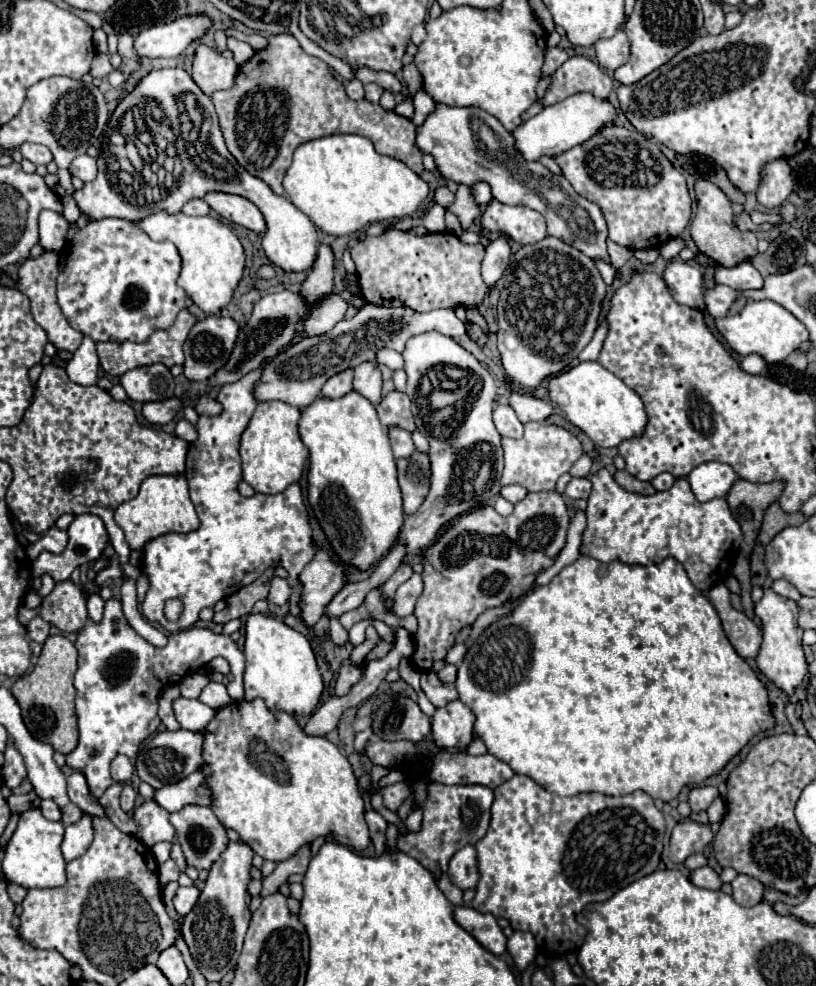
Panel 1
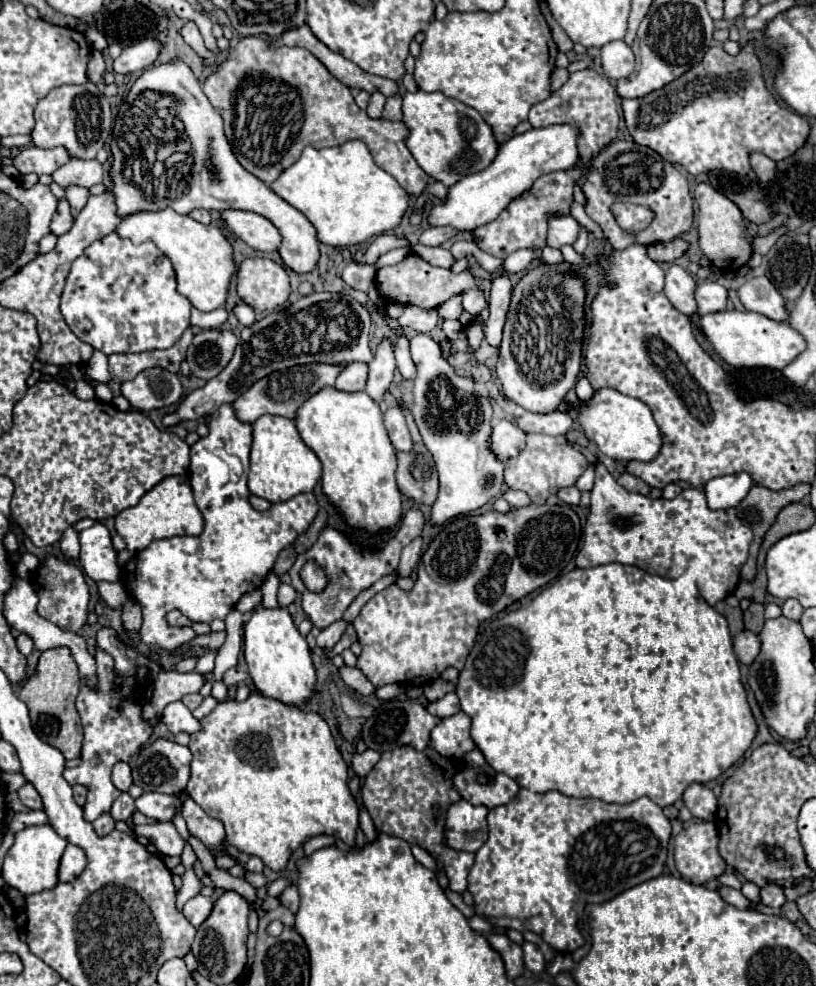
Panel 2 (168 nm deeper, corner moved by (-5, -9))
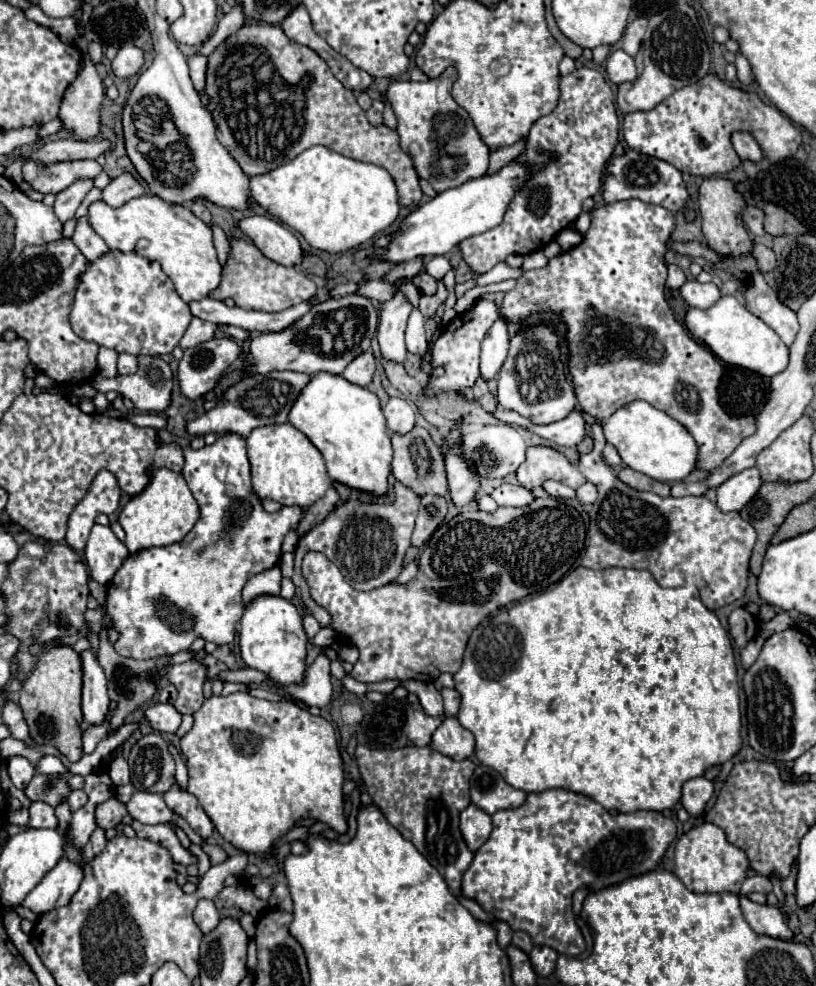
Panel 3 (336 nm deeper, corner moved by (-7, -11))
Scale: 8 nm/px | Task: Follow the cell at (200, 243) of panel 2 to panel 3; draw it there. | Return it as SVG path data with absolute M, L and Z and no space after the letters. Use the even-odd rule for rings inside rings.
M149 193L127 201L119 209L111 209L107 203L97 201L89 207L89 221L109 249L133 251L139 237L147 239L149 243L143 249L143 255L161 263L163 271L173 281L177 295L185 303L209 297L209 293L221 283L223 267L213 245L213 231L183 205L169 205Z

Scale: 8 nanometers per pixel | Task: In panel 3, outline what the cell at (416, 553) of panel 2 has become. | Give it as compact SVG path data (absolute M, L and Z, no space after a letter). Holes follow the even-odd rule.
M423 495L421 497L421 509L417 515L417 525L411 537L413 547L423 547L429 537L435 533L435 529L443 523L445 515L449 509L447 497L437 497L437 495Z

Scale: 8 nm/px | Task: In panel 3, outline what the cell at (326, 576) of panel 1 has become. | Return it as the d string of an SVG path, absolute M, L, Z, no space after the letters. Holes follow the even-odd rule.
M395 483L395 501L389 505L375 505L375 503L361 503L361 501L347 501L333 509L323 523L313 527L305 537L299 539L295 549L295 573L293 583L301 591L301 599L311 611L311 615L319 621L321 627L331 625L331 615L319 607L311 595L305 579L301 577L301 559L309 551L319 551L327 555L343 575L347 575L345 565L353 565L353 587L361 591L371 591L383 587L397 579L403 569L405 551L411 547L411 533L415 527L415 517L419 513L419 495L415 495L409 487Z

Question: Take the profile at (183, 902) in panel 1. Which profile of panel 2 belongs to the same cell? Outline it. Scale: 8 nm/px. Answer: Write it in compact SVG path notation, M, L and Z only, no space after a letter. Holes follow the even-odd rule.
M197 895L185 903L183 915L191 921L191 925L199 927L211 915L211 909L213 909L213 899L205 895Z

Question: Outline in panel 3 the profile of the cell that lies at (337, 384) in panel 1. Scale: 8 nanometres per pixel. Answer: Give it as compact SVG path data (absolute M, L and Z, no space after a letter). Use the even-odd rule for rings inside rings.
M365 351L361 353L359 357L355 357L347 369L343 371L343 377L353 383L353 385L359 385L359 387L367 387L373 379L373 373L375 373L375 359L373 359L373 353L371 351Z

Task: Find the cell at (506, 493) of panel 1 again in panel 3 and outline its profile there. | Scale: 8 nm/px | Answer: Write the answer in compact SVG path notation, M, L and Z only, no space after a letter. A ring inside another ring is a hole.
M503 483L491 493L491 497L503 507L527 507L535 499L529 489L517 483Z

